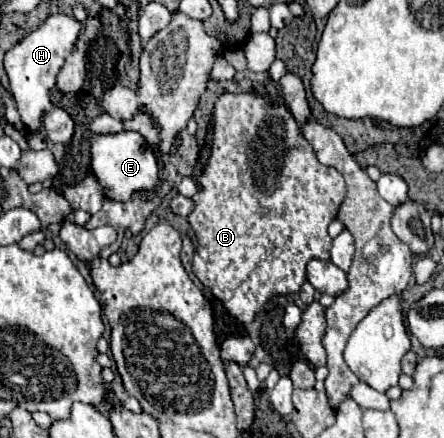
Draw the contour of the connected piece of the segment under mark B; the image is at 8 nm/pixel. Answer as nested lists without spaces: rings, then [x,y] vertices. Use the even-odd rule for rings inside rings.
[[[276,82],[276,94],[256,94],[256,92],[248,92],[248,94],[222,94],[215,102],[213,118],[212,118],[212,154],[208,158],[208,164],[204,168],[204,174],[200,178],[202,188],[192,196],[196,208],[194,212],[188,216],[190,226],[196,234],[198,240],[198,248],[196,248],[196,256],[194,256],[194,264],[192,270],[196,274],[196,278],[208,286],[212,290],[212,294],[224,304],[224,308],[240,322],[240,324],[250,324],[254,320],[254,314],[258,312],[258,308],[262,308],[262,304],[266,304],[266,300],[270,300],[272,296],[278,294],[292,294],[298,292],[302,282],[306,280],[306,264],[312,258],[320,258],[320,260],[330,260],[330,244],[332,238],[328,234],[328,224],[330,220],[336,216],[344,196],[346,196],[346,184],[342,174],[336,168],[324,166],[318,162],[318,158],[314,156],[314,150],[310,146],[310,142],[302,136],[298,122],[294,120],[292,112],[288,110],[286,102],[282,100],[282,86],[280,82]]]

